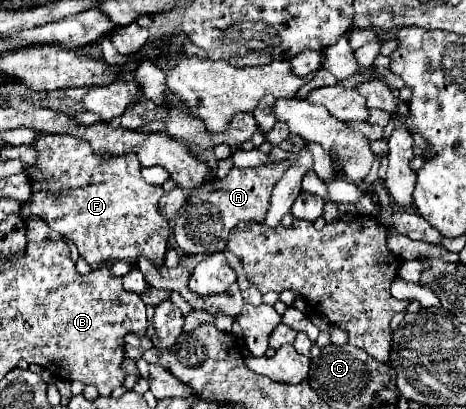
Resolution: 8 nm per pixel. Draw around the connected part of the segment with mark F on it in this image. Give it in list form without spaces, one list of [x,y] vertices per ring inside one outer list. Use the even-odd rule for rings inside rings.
[[[46,134],[36,142],[38,152],[38,164],[26,166],[26,174],[30,176],[32,196],[22,206],[20,214],[30,216],[36,214],[42,218],[52,230],[62,234],[64,238],[74,240],[78,246],[80,256],[92,266],[102,266],[104,260],[112,262],[130,262],[136,264],[138,256],[146,256],[156,266],[164,264],[164,252],[168,242],[168,222],[160,214],[160,198],[164,194],[162,186],[148,184],[140,176],[140,162],[134,154],[122,154],[122,156],[98,156],[92,148],[88,148],[88,142],[74,136],[60,136],[60,134]]]

